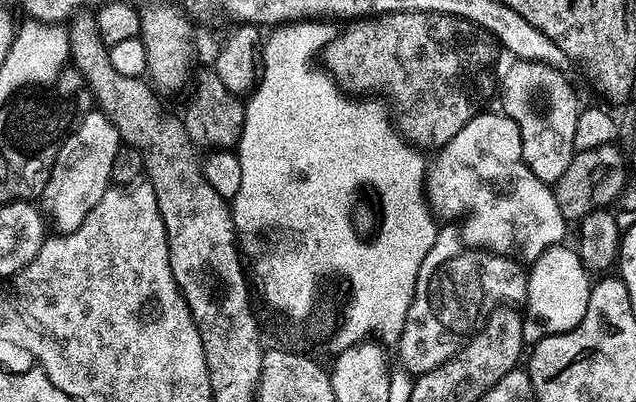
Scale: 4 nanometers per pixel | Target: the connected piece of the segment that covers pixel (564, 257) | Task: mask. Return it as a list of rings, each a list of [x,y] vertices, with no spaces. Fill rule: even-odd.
[[[564,243],[548,247],[530,265],[526,278],[528,288],[522,315],[525,345],[534,346],[538,340],[548,335],[559,335],[570,331],[583,320],[590,300],[592,281],[588,267],[574,247],[571,249]]]

